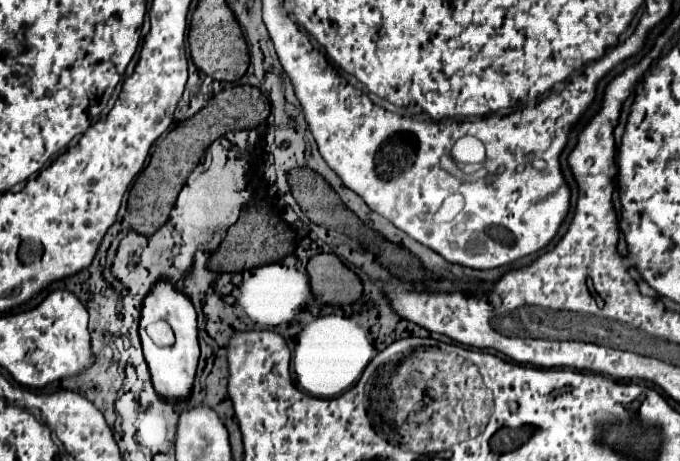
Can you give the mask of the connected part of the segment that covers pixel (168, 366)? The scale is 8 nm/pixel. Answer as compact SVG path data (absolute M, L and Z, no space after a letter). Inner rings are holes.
M159 279L151 291L147 293L147 297L143 299L143 307L141 307L141 317L139 317L139 337L141 337L141 345L143 345L143 355L145 361L149 365L151 371L151 379L153 385L157 389L157 393L165 399L165 401L179 401L189 397L191 387L193 387L193 377L197 371L197 361L199 361L199 343L197 343L197 313L193 303L189 301L189 297L185 297L179 289L175 289L169 281ZM155 321L167 321L175 333L175 345L173 347L157 347L151 337L147 335L145 327L149 323Z

